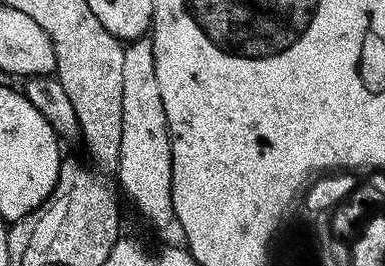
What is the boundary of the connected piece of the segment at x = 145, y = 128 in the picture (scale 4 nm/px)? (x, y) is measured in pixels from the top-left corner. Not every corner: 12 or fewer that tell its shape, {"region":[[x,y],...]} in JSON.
{"region":[[153,37],[125,44],[117,180],[149,224],[174,223],[171,138]]}

